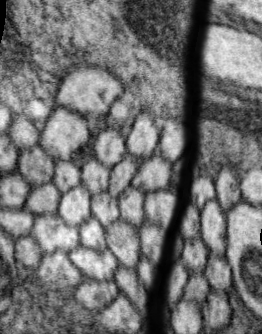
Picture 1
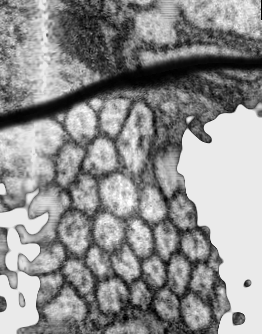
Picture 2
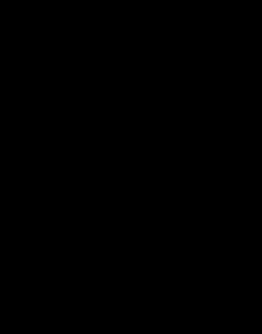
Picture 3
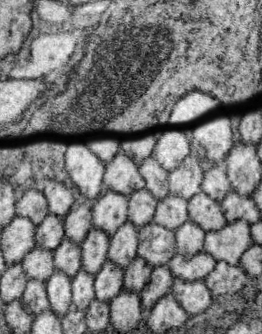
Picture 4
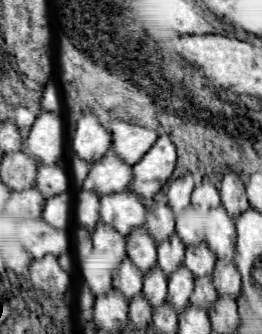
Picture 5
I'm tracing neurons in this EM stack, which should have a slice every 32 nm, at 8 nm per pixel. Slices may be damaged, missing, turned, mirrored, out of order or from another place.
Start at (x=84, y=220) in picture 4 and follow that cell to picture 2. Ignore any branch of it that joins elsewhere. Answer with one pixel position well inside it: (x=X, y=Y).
(x=153, y=209)

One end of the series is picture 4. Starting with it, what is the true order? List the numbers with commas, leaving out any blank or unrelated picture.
4, 5, 1, 2

